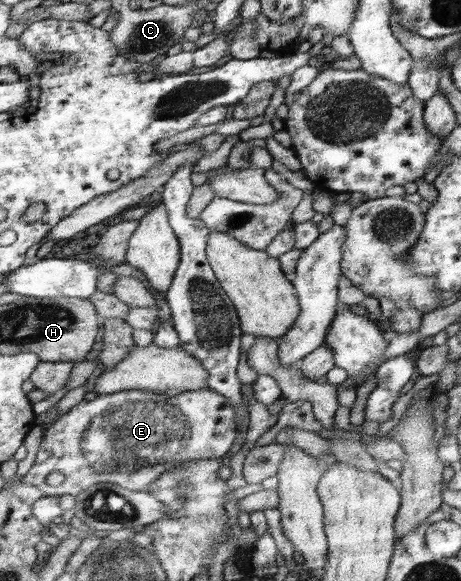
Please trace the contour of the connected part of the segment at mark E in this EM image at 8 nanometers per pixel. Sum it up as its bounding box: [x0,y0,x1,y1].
[22,389,236,496]

